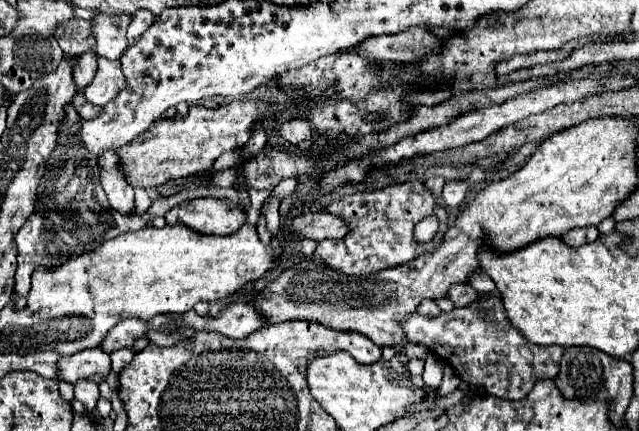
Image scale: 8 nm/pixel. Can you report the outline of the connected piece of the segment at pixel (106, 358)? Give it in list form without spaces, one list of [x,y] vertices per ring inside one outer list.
[[[101,346],[89,348],[89,350],[81,350],[69,358],[61,358],[61,380],[67,380],[71,384],[75,384],[77,380],[85,378],[85,380],[93,380],[93,382],[101,382],[109,376],[111,372],[111,354],[105,352]]]

